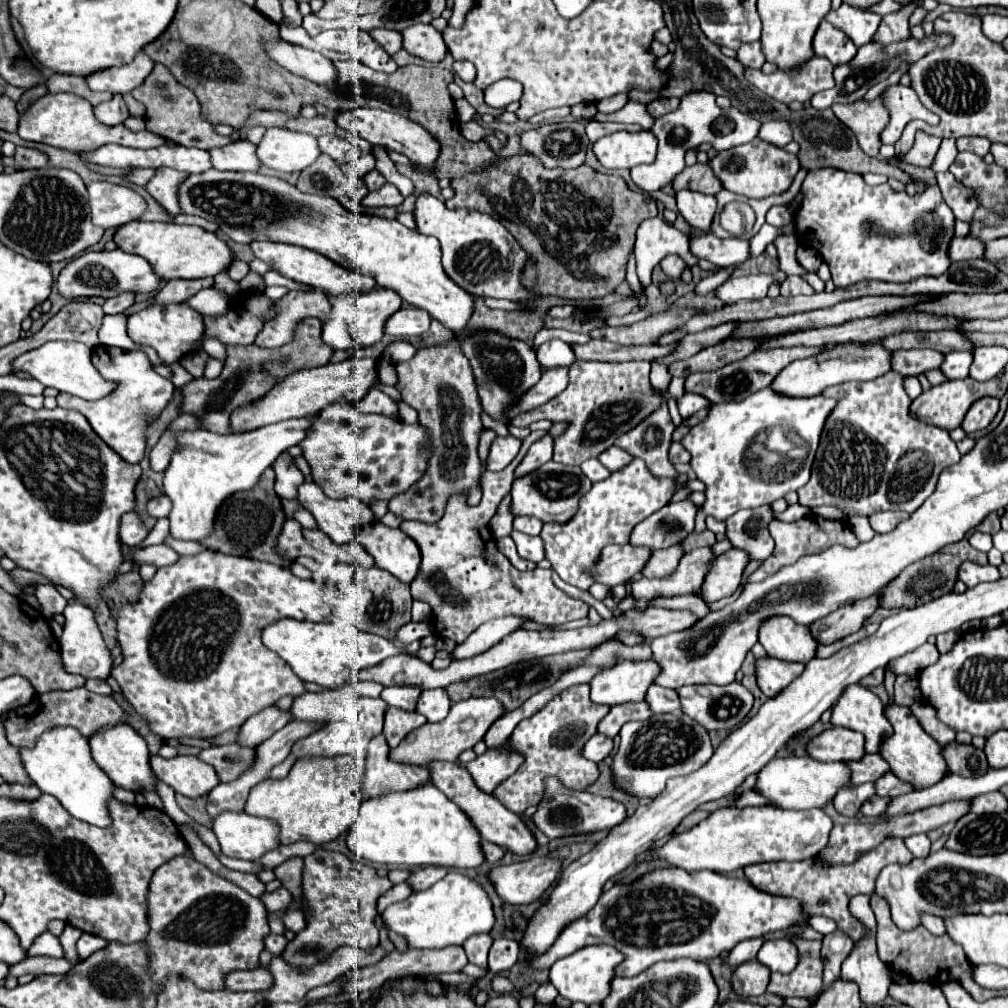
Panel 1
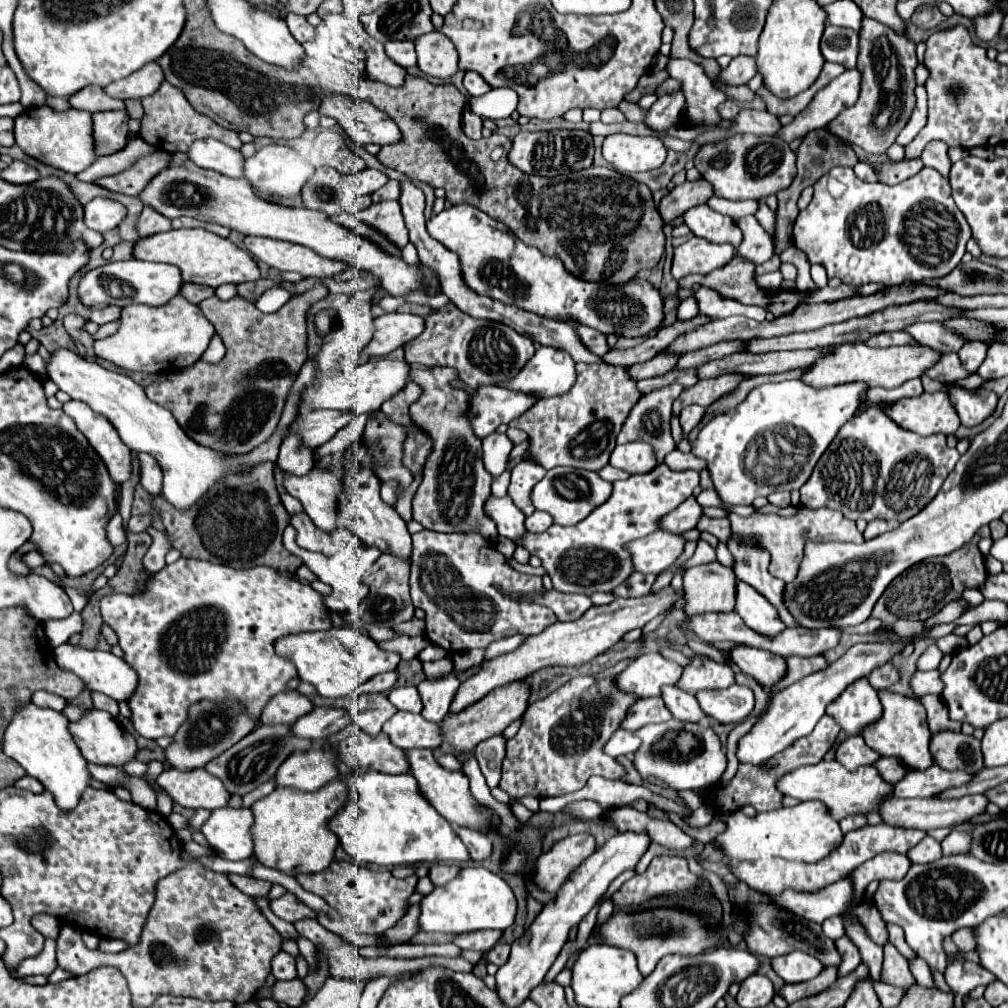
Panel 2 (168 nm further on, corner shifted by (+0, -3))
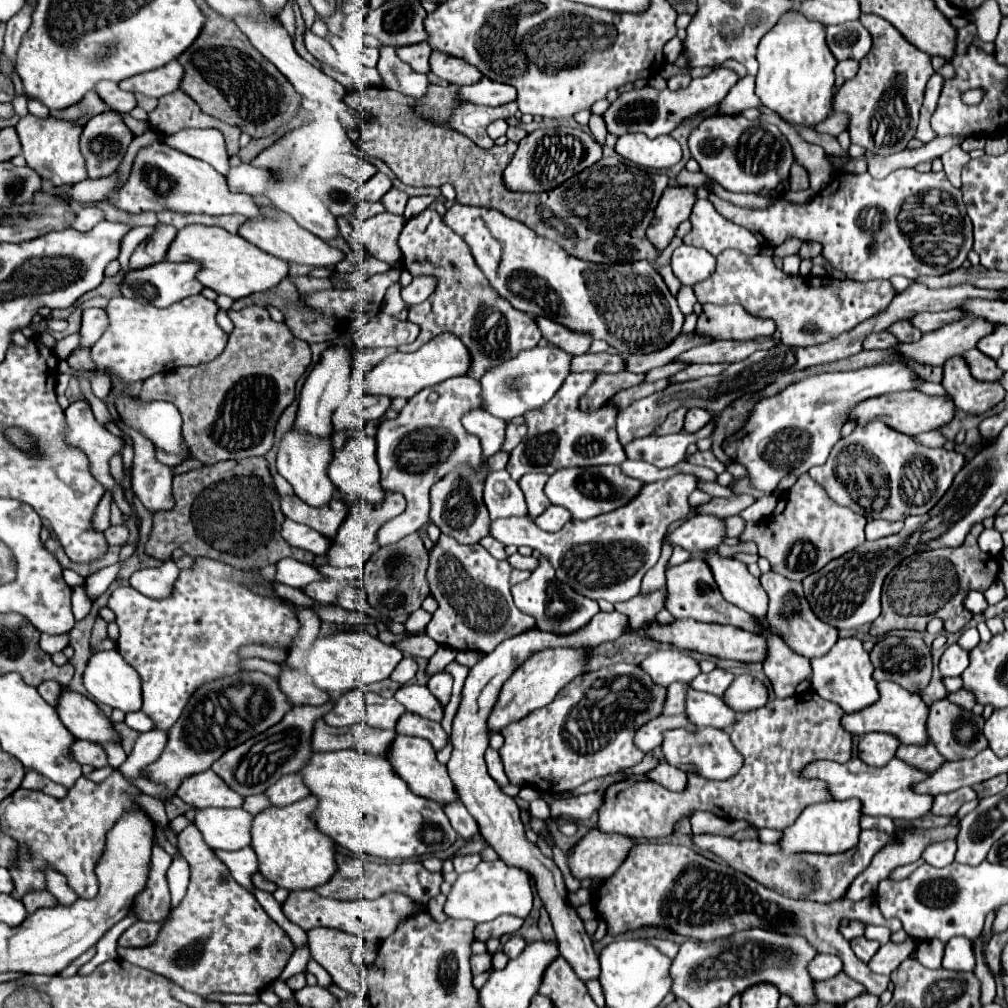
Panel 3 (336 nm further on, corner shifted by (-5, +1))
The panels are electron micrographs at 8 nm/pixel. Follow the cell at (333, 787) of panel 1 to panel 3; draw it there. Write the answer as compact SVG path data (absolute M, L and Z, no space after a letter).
M306 797L296 801L294 805L282 809L264 809L252 821L252 849L258 855L258 871L264 879L274 881L278 887L286 891L314 889L336 873L334 861L334 843L324 833L318 833L314 825L310 825L310 813L314 811L314 797Z

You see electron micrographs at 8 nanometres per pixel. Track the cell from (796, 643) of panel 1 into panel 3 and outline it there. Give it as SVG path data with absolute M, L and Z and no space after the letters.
M708 549L704 561L708 563L722 597L762 619L762 613L766 613L768 597L748 567L734 557L722 557L716 549Z

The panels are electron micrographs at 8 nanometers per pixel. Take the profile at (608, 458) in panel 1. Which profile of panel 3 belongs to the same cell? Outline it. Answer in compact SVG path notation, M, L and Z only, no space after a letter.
M714 421L704 425L698 433L676 433L666 437L642 437L630 441L630 445L624 445L628 459L642 459L658 467L670 467L676 465L686 457L686 449L690 443L696 443L698 439L708 439L714 433Z

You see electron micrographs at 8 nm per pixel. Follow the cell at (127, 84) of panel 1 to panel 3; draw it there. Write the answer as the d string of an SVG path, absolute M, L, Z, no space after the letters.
M172 61L170 65L164 65L154 71L146 71L140 75L134 75L130 79L120 81L120 89L132 91L132 93L142 93L146 97L164 97L172 91L176 91L182 83L184 77L184 67L178 61Z

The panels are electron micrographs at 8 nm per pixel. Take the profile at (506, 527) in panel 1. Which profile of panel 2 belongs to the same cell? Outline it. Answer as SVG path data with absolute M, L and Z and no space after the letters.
M523 459L521 463L517 463L513 467L513 473L511 473L511 483L509 483L509 497L513 499L515 507L519 511L523 511L525 515L531 515L535 509L531 507L531 501L529 501L529 493L533 489L533 485L537 481L541 481L541 477L545 477L545 469L541 469L541 465L533 459Z

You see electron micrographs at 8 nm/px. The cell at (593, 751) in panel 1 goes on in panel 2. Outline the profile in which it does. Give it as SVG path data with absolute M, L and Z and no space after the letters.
M669 719L659 725L645 725L637 729L635 733L619 729L603 745L603 753L611 757L635 753L633 765L639 771L643 781L653 783L661 789L675 789L675 791L715 785L727 767L725 751L719 743L719 737L715 735L711 727L677 721L677 719Z

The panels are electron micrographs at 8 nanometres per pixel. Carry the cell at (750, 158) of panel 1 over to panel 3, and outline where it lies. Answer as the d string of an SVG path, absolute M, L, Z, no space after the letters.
M742 115L706 117L692 129L688 147L702 173L734 193L758 193L760 189L774 189L790 175L790 167L794 163L790 143L776 125L758 119L750 121Z

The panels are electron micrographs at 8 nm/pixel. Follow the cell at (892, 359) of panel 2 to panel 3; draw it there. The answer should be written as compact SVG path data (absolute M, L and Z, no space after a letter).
M962 311L962 319L922 335L922 339L916 343L902 343L898 345L898 351L902 353L902 357L912 357L926 365L942 365L948 357L962 355L964 351L974 349L976 343L982 337L994 333L994 329L996 323Z

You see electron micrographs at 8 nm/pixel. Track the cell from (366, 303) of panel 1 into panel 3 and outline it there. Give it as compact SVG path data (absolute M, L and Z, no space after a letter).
M330 347L324 351L322 361L312 369L308 375L302 393L300 393L300 407L294 427L300 431L306 431L310 435L318 437L330 437L332 435L332 411L344 401L348 395L348 381L352 375L352 351L344 347Z

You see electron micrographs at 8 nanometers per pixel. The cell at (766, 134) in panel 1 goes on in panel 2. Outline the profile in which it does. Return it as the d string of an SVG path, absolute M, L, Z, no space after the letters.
M847 69L837 79L833 79L833 83L821 89L805 111L801 111L789 125L783 125L777 131L777 137L791 143L793 139L799 139L813 129L827 127L829 121L837 117L837 113L841 113L843 109L851 107L857 101L859 91L861 91L861 71Z

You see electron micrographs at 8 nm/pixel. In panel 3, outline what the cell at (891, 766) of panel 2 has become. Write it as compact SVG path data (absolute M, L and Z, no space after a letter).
M926 743L926 745L900 745L898 753L896 753L898 759L922 769L922 771L936 771L942 761L946 763L946 759L938 753L938 749L932 745L932 743Z

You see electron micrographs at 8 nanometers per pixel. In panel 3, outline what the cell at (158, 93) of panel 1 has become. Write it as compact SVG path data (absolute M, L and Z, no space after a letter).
M180 89L158 99L158 107L150 113L150 123L156 127L160 135L170 135L184 127L212 127L212 129L222 131L230 157L234 157L240 149L238 145L240 129L230 127L224 121L218 121L202 113L200 107Z

